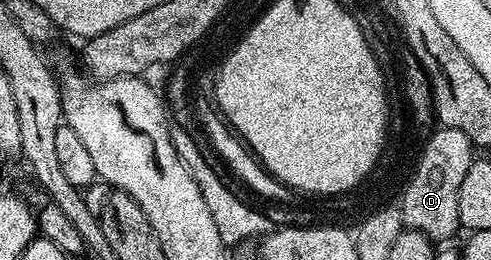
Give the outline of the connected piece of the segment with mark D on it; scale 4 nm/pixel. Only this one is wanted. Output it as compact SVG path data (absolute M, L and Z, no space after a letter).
M436 128L421 146L423 154L410 174L410 181L401 193L403 224L408 229L416 229L436 243L447 243L455 232L460 232L457 195L473 160L473 146L465 131Z

